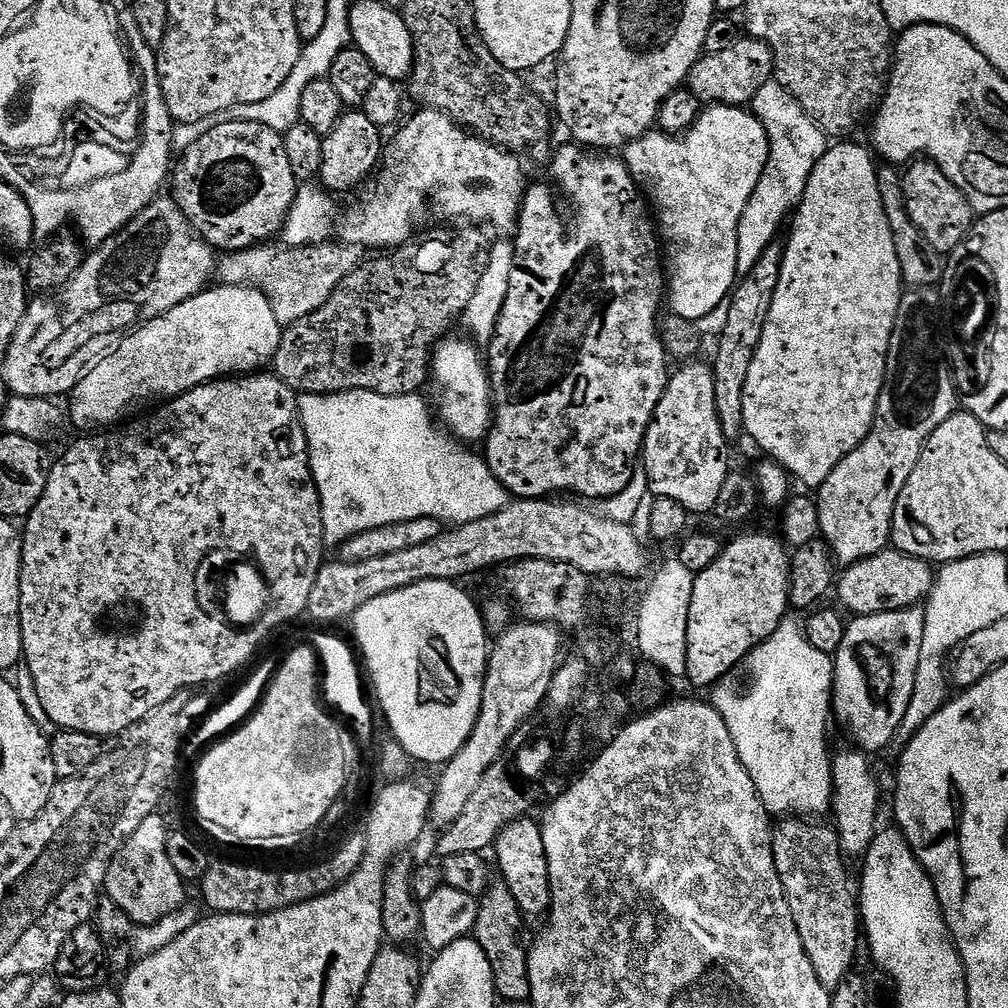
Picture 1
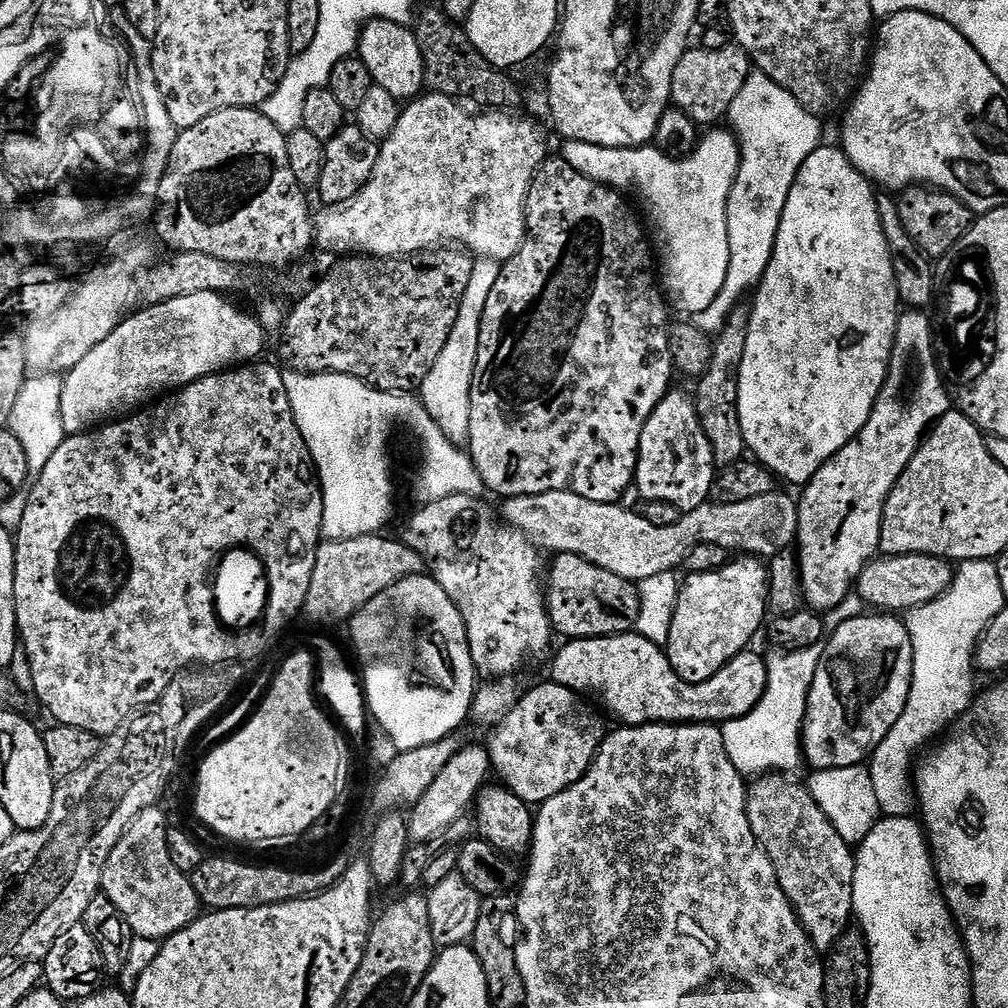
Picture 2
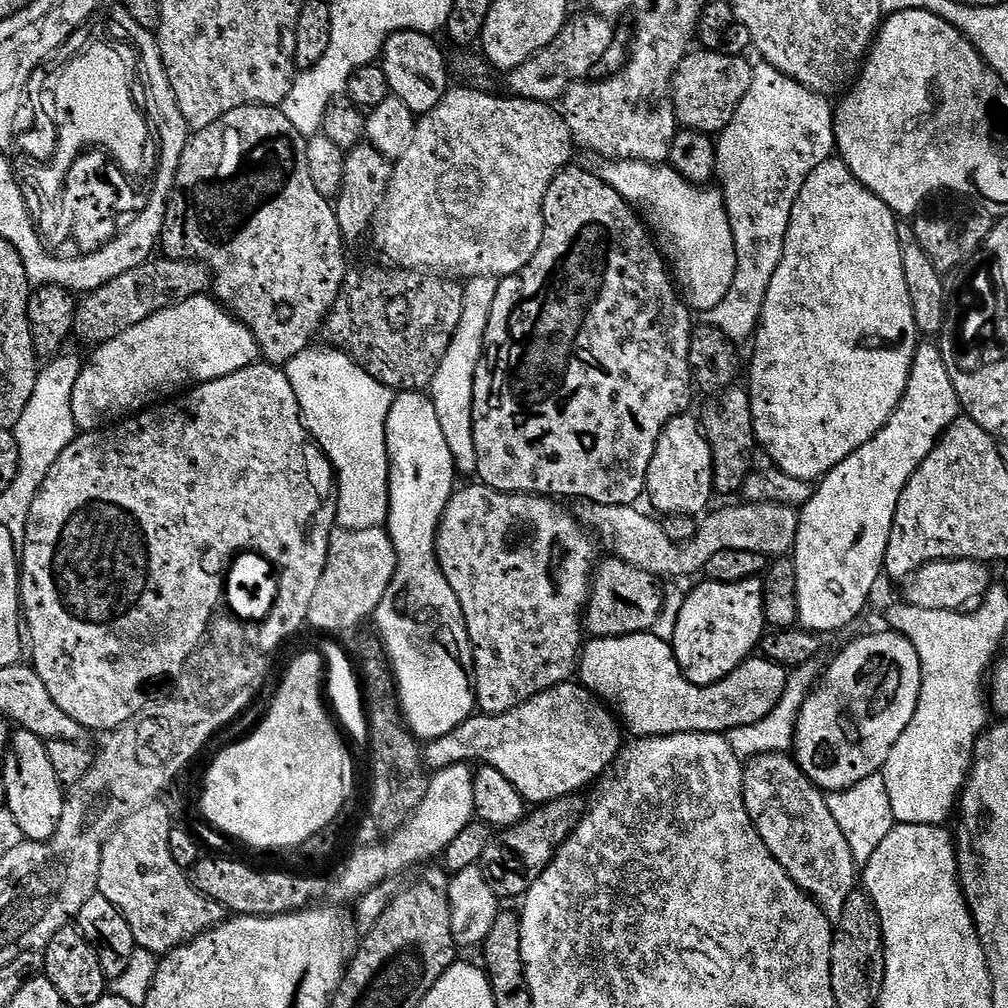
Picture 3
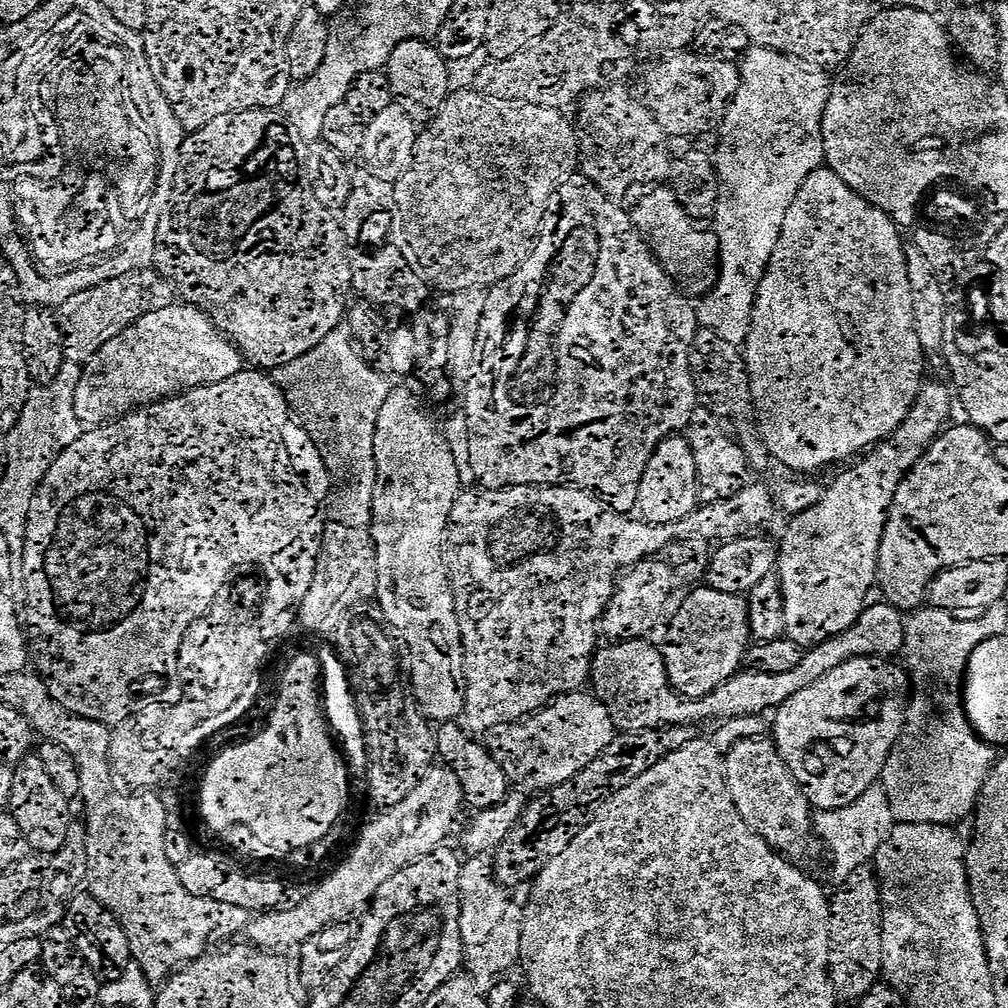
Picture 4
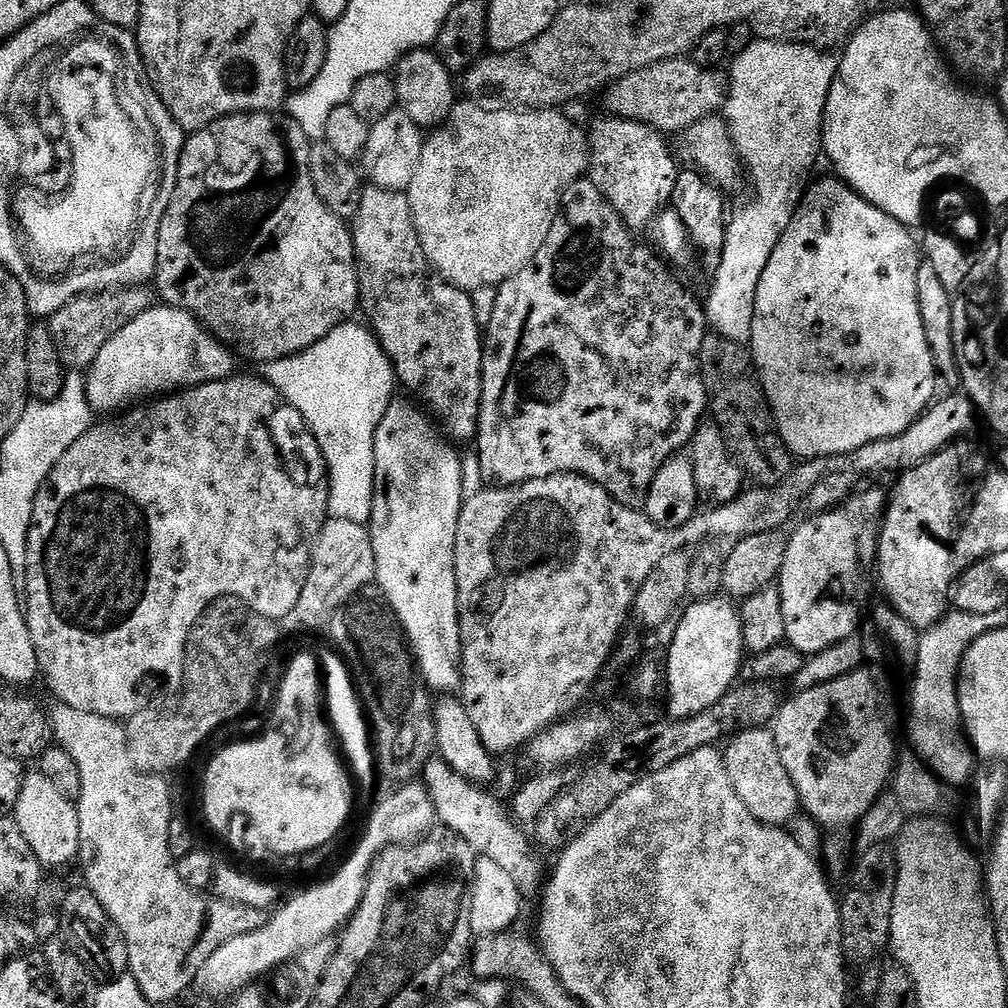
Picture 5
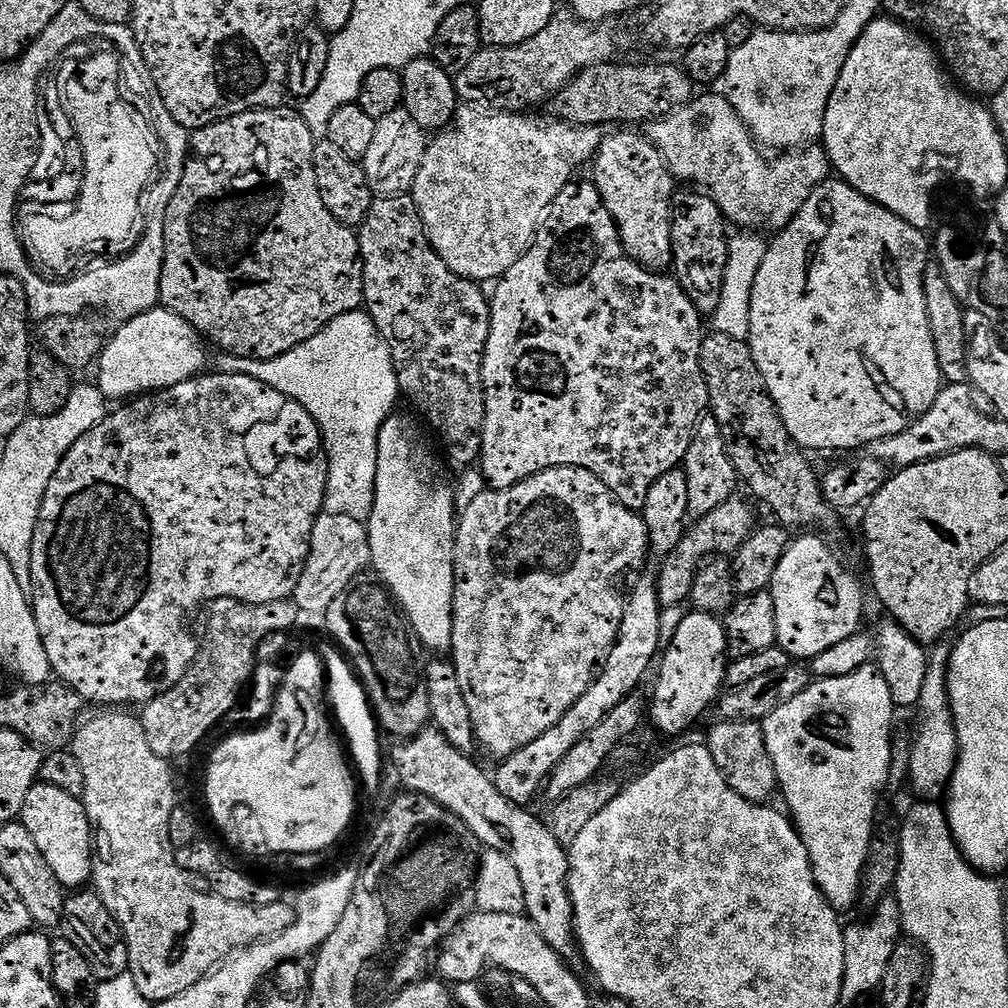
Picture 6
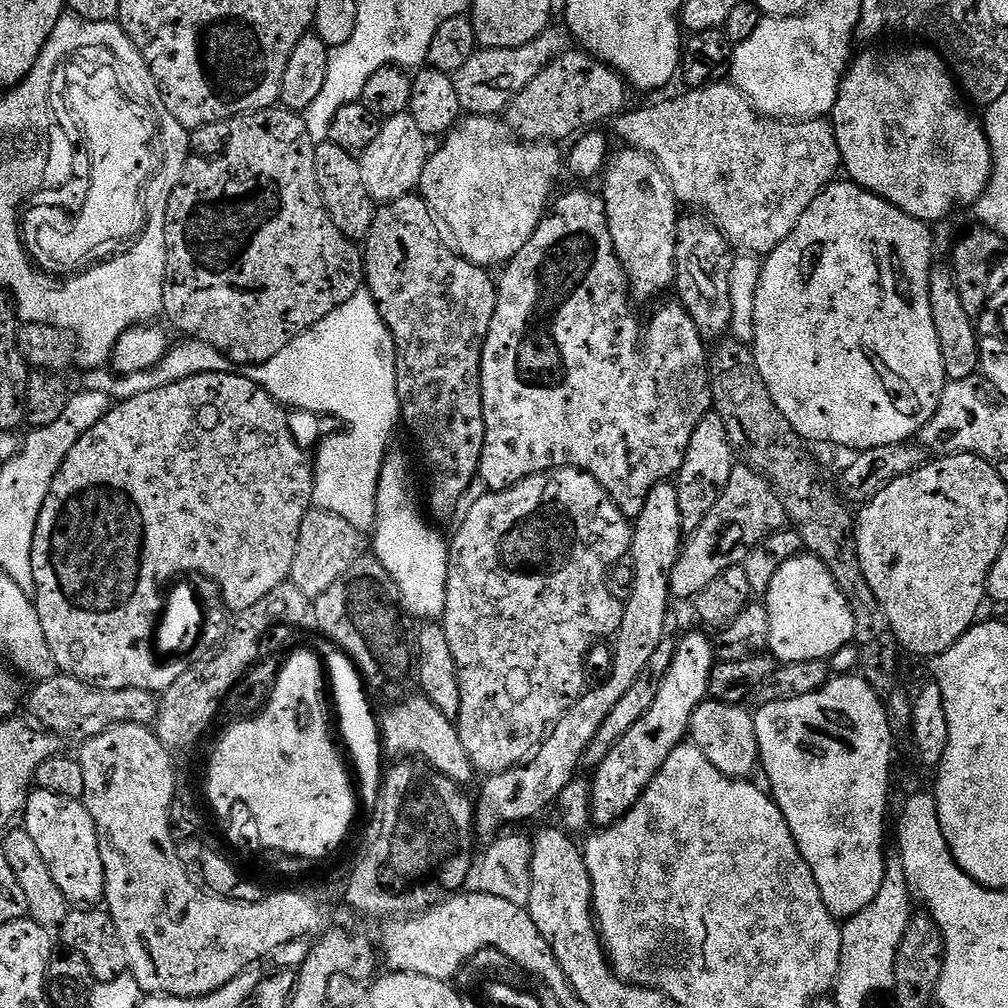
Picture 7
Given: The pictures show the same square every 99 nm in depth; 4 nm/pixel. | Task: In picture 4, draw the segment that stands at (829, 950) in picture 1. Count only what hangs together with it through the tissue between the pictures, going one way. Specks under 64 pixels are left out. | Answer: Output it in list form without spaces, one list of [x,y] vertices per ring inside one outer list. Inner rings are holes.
[[[762,736],[748,737],[726,752],[722,763],[728,789],[738,814],[767,844],[793,862],[804,862],[812,852],[814,812],[775,743],[763,740]]]

